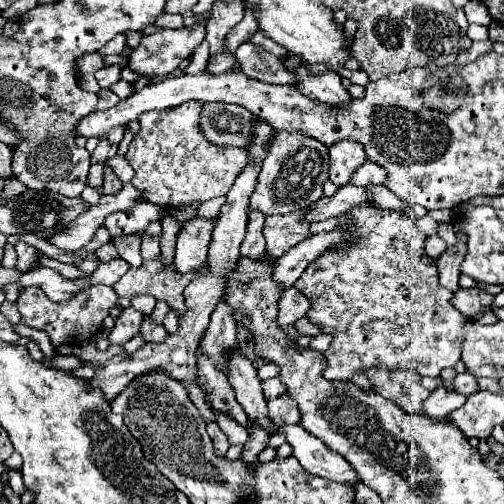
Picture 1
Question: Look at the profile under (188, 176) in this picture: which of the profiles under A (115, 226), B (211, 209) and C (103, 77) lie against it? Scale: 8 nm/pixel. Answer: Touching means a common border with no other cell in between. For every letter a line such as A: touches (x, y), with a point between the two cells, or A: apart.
A: touches (157, 204)
B: touches (213, 197)
C: apart

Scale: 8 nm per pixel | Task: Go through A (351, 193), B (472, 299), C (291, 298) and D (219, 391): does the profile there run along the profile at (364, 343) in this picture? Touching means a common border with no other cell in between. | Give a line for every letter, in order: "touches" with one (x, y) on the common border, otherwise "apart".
A: touches (355, 207)
B: touches (458, 309)
C: touches (306, 297)
D: apart

